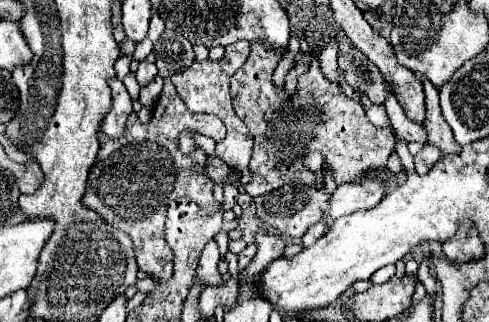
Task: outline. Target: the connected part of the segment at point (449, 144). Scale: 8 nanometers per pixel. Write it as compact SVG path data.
M422 82L422 84L424 84L424 94L426 94L424 128L428 132L428 144L438 146L444 154L458 154L460 146L454 140L446 120L442 120L442 110L438 104L438 88L434 88L434 84L430 84L430 82Z

